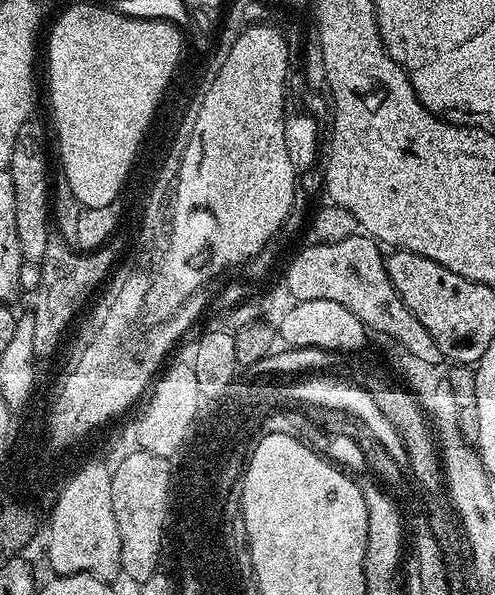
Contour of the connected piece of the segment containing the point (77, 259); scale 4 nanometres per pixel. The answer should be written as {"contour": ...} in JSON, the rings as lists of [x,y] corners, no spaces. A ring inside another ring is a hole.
{"contour":[[[51,238],[48,242],[48,250],[44,250],[44,258],[40,265],[42,281],[36,293],[38,301],[35,302],[34,309],[32,309],[34,318],[32,350],[35,361],[42,362],[42,360],[48,359],[61,346],[62,335],[65,334],[66,327],[73,322],[74,315],[81,310],[82,303],[86,299],[89,301],[99,291],[103,281],[111,275],[116,264],[114,259],[117,258],[118,252],[110,247],[103,246],[85,253],[71,248],[61,238]]]}

